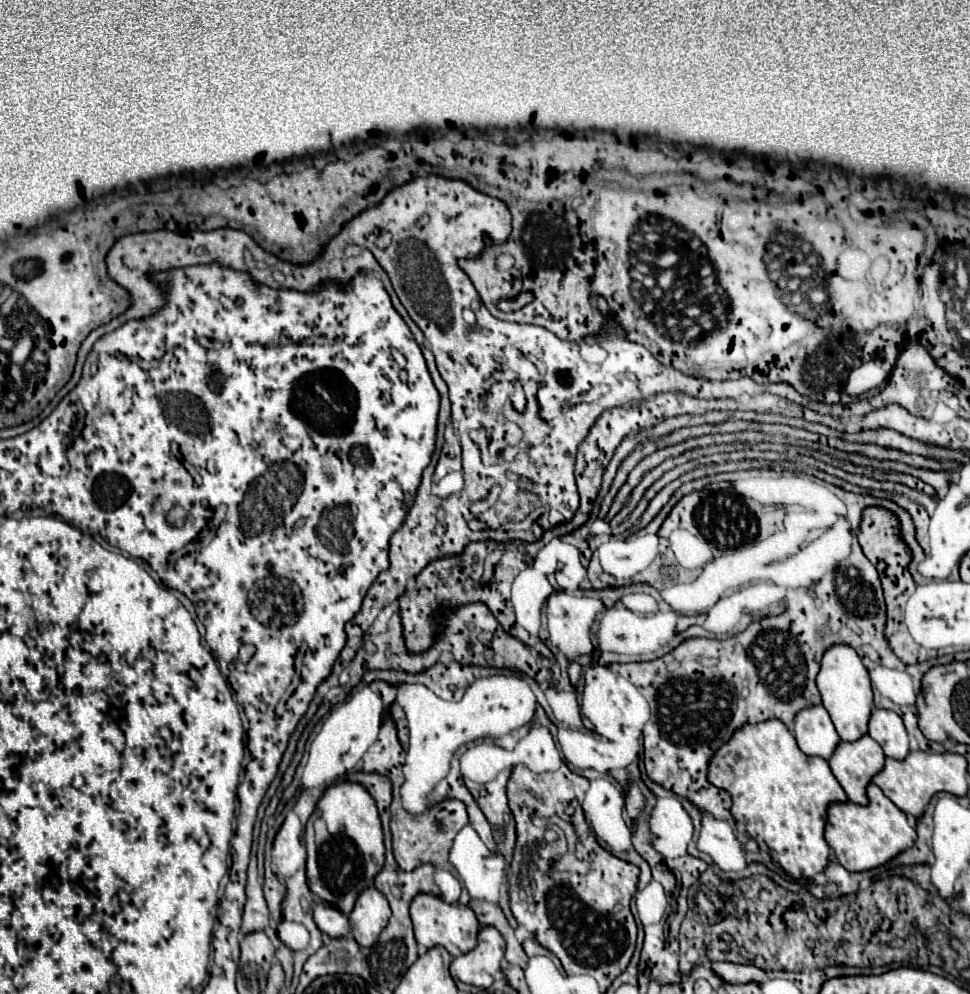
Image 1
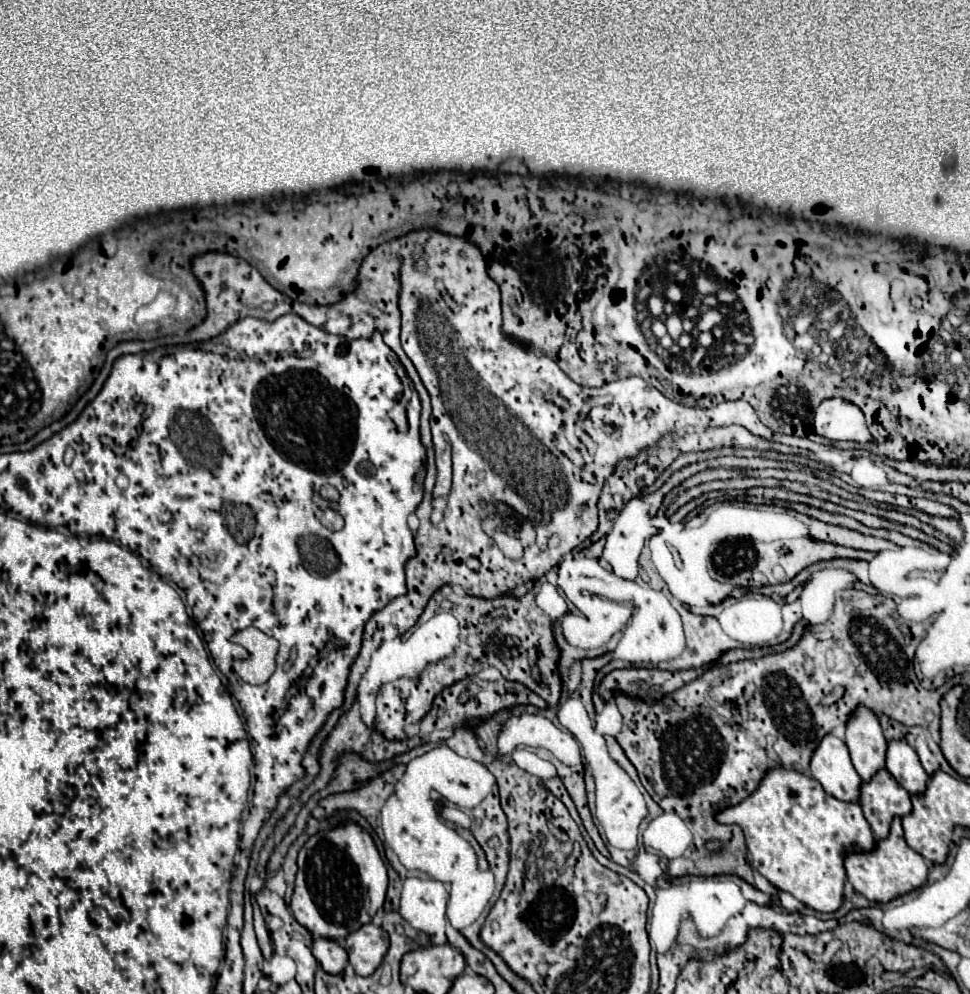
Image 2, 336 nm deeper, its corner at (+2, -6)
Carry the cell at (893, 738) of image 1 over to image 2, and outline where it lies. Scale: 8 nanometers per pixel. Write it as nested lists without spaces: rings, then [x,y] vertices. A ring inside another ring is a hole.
[[[907,741],[887,743],[887,771],[897,779],[897,783],[909,793],[923,793],[929,775],[917,761],[917,753]]]

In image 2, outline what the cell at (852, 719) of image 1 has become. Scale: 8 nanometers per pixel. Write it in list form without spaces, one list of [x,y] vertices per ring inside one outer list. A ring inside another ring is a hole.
[[[857,705],[857,709],[853,709],[853,717],[845,721],[845,745],[863,781],[869,781],[885,767],[887,741],[875,713],[865,709],[865,705]]]

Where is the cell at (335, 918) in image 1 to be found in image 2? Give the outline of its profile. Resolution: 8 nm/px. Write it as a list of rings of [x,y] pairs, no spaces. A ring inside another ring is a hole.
[[[317,937],[313,941],[313,955],[315,959],[321,963],[321,967],[327,973],[341,973],[347,967],[347,953],[345,949],[333,941],[333,939],[325,939],[325,937]]]

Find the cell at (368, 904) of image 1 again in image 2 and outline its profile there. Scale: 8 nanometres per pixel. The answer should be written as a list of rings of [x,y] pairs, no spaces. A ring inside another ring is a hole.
[[[373,923],[363,925],[361,929],[349,933],[345,939],[345,951],[349,955],[349,963],[353,965],[357,975],[371,975],[389,949],[389,935],[383,927]]]

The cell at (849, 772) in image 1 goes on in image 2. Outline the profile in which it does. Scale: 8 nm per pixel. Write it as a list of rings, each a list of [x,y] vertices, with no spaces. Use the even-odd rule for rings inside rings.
[[[881,769],[869,781],[861,783],[859,805],[877,839],[885,839],[895,815],[911,813],[909,793],[895,781],[895,777]]]

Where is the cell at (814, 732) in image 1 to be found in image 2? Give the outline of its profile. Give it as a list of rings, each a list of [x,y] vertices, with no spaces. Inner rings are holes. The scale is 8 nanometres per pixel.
[[[827,733],[813,751],[809,771],[829,795],[841,801],[859,799],[861,777],[851,765],[847,745],[833,733]]]

